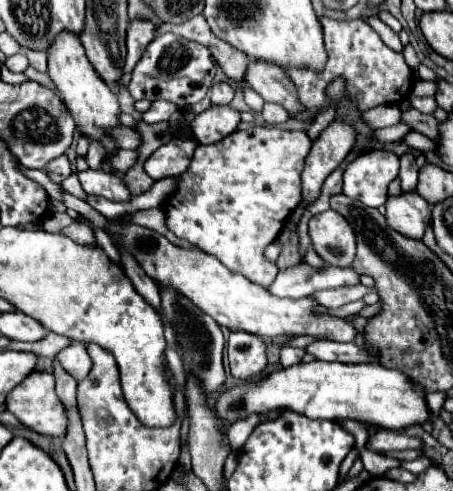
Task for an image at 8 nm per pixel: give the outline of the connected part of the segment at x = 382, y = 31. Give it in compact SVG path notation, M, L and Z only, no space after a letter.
M365 16L363 20L377 30L377 34L383 38L383 42L385 42L389 48L393 48L395 52L401 52L401 50L403 50L403 44L401 44L399 36L397 36L385 22L381 22L377 16Z

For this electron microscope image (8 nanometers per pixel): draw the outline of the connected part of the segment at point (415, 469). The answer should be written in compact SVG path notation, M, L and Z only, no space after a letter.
M421 456L421 458L417 458L417 460L411 460L411 462L405 462L405 460L401 460L399 462L405 470L409 470L409 472L413 472L413 474L421 474L427 466L431 466L433 462L427 458L427 456Z

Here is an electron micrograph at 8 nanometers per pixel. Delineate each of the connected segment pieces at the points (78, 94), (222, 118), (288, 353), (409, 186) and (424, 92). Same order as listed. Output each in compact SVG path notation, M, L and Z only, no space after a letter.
M63 30L61 34L57 34L47 50L47 56L49 56L49 68L47 68L47 74L51 76L51 80L55 82L55 86L59 88L61 92L61 98L65 102L65 106L69 108L69 112L73 114L79 130L83 136L87 136L89 140L99 140L103 142L103 146L107 148L107 154L111 154L113 150L117 150L117 144L105 136L103 128L109 128L109 126L117 126L119 120L119 102L117 102L117 96L109 90L109 86L101 80L101 76L97 74L97 70L91 66L91 62L87 60L85 56L85 48L81 44L81 40Z
M211 106L193 120L193 134L199 144L215 144L237 130L241 118L231 106Z
M283 348L281 350L281 364L287 368L287 366L293 366L293 364L299 364L301 358L303 358L305 350L303 348Z
M411 154L401 156L401 170L399 170L399 178L401 178L401 190L403 192L413 192L417 186L417 164L415 158Z
M419 80L413 84L413 94L415 96L433 96L435 94L435 82Z

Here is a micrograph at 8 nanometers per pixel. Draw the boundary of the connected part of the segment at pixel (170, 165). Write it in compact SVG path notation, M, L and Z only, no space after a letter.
M173 138L169 144L159 146L145 162L145 172L153 180L179 176L187 170L197 144L191 138Z

